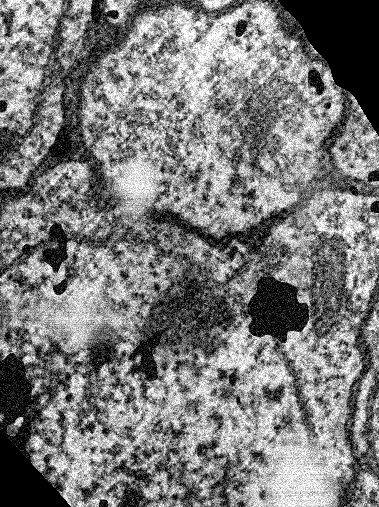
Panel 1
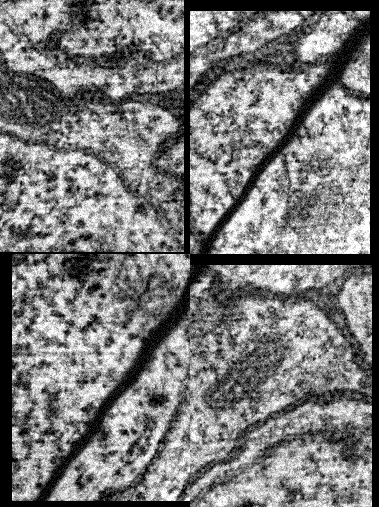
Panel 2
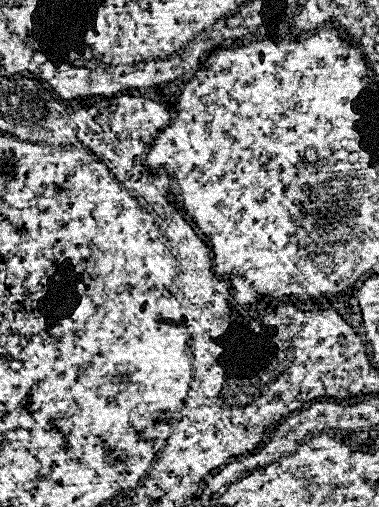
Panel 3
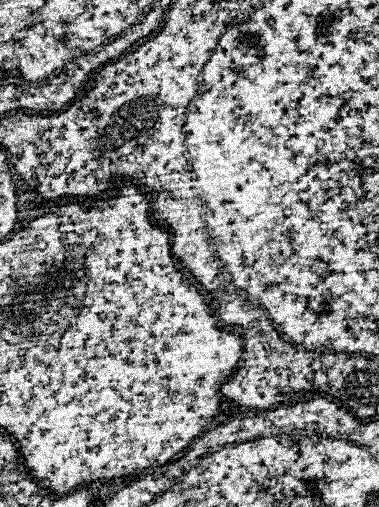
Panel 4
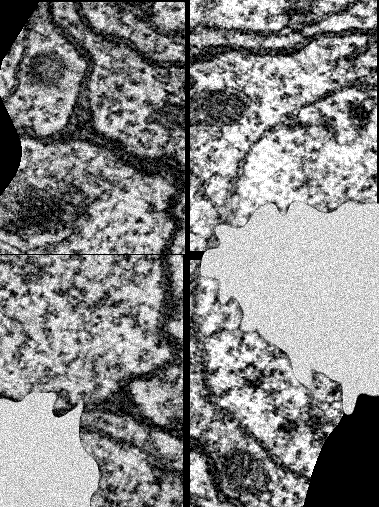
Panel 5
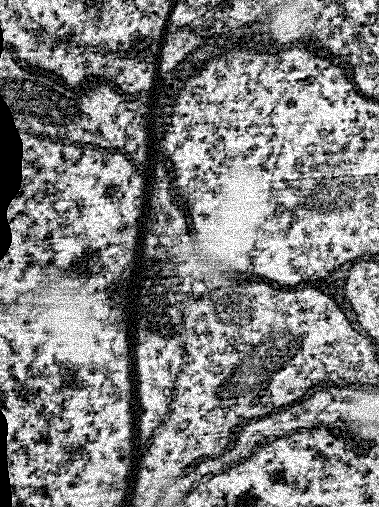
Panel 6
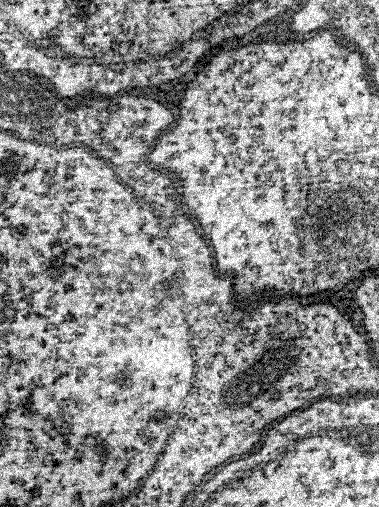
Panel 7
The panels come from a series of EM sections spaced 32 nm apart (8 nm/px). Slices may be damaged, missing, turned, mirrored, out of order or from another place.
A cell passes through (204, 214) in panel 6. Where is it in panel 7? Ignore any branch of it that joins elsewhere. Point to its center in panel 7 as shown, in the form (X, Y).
(278, 147)

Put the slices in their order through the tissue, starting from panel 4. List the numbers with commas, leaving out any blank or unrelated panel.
4, 5, 3, 7, 2, 1, 6

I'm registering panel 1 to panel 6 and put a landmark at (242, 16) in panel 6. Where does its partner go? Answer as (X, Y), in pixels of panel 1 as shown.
(76, 38)

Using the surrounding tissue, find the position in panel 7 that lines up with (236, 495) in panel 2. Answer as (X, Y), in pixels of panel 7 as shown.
(253, 491)

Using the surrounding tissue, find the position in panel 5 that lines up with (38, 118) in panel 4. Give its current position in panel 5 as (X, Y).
(138, 57)

